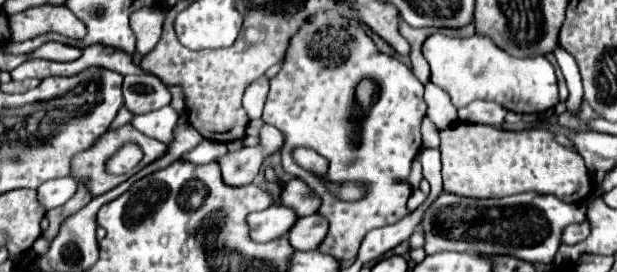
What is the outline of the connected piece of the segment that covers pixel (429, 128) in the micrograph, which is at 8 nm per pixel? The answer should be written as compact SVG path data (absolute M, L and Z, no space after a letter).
M422 118L422 140L424 140L424 146L432 146L432 148L438 148L440 144L438 130L428 118Z

